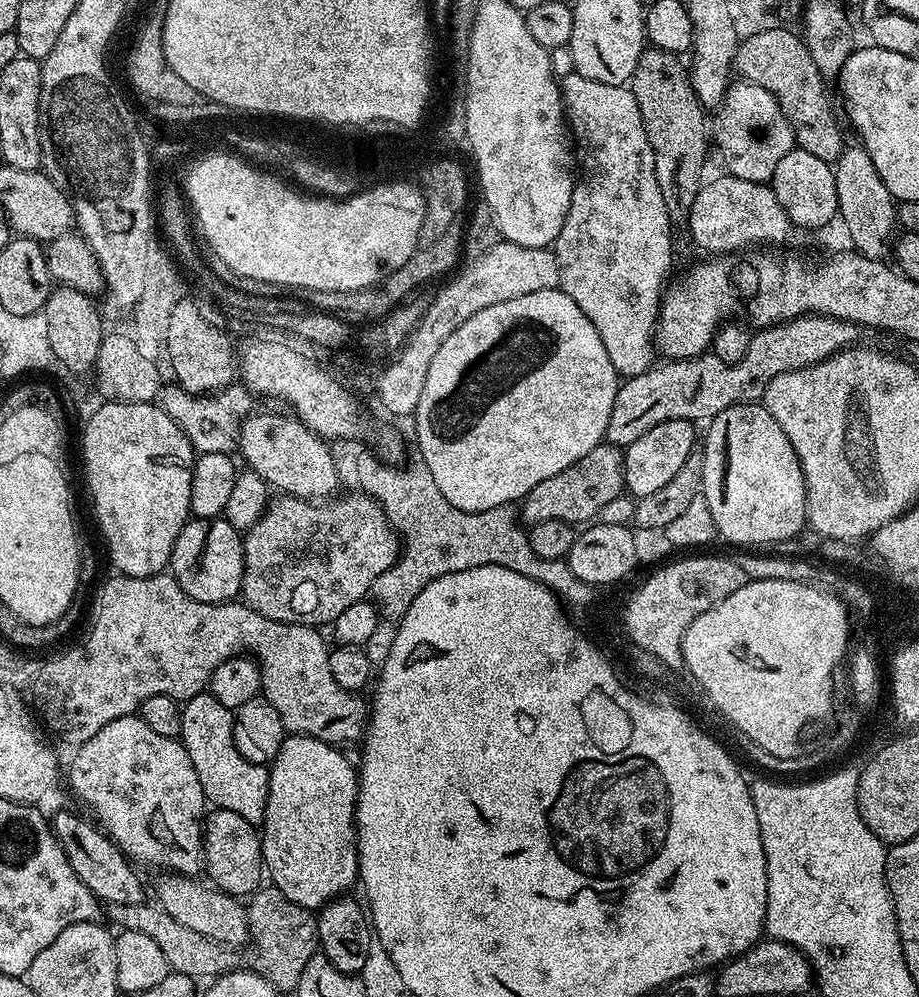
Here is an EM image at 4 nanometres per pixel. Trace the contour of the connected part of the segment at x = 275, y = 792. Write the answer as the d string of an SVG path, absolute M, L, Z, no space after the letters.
M288 734L285 735L278 754L272 759L271 765L268 768L268 797L266 798L266 814L264 815L260 838L266 876L275 888L282 894L286 894L286 898L290 898L290 902L298 902L298 906L309 910L319 910L337 897L343 897L348 892L347 888L351 884L355 885L357 883L360 870L358 866L358 854L356 853L356 794L360 781L353 761L351 764L340 752L343 751L337 745L327 744L313 736Z

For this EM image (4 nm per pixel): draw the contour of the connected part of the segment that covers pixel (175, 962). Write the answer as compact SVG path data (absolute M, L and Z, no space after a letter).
M159 903L110 904L106 908L106 916L117 924L117 929L146 934L146 938L151 938L161 948L171 971L193 978L215 978L241 967L239 951L226 950L224 945L207 940L202 934L182 926L182 922L174 922L174 918L170 918L170 914L166 914L166 910Z

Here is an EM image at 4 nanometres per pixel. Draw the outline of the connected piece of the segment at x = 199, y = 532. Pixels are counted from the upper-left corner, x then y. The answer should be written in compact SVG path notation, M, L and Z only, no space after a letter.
M189 519L174 542L170 575L198 602L227 604L241 595L244 577L244 537L227 520Z

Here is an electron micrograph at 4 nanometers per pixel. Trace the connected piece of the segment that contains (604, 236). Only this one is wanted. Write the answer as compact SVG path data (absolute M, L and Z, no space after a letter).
M576 71L559 77L558 83L568 127L578 145L578 160L579 163L580 160L584 163L584 169L581 172L579 169L578 172L576 188L572 192L570 210L566 214L566 222L562 222L562 230L554 245L558 274L560 275L558 287L561 292L574 298L578 310L582 310L582 314L586 314L586 318L590 318L590 322L594 322L594 330L598 330L598 338L602 338L602 346L606 346L606 354L610 354L610 362L614 362L617 376L621 378L637 376L646 371L647 368L653 367L658 356L658 349L654 343L656 321L660 319L660 302L664 299L666 285L669 283L668 271L672 268L672 227L674 227L674 221L666 210L666 202L662 202L662 190L658 190L658 174L654 174L654 150L650 146L650 138L646 138L646 126L642 122L642 110L638 110L638 102L634 98L631 87L623 84L594 82L594 78L586 78Z

